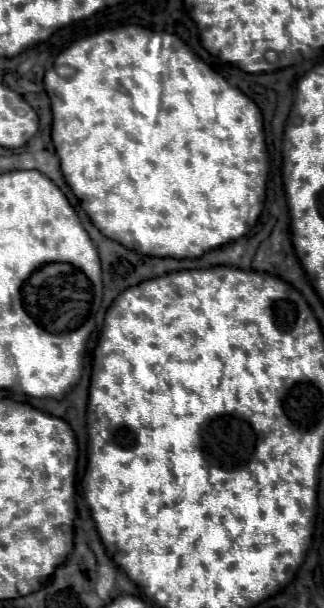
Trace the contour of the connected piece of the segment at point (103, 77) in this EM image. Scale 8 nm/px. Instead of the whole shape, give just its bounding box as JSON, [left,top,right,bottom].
[44,26,268,258]

